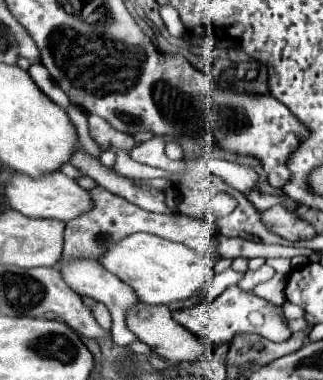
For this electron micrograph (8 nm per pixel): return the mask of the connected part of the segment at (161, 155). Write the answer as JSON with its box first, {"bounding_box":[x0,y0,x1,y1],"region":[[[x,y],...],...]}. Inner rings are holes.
{"bounding_box":[131,135,175,171],"region":[[[155,135],[153,139],[137,145],[131,153],[137,161],[141,163],[147,163],[147,165],[155,165],[159,169],[165,169],[165,171],[175,171],[175,161],[171,161],[167,155],[165,155],[165,137],[161,135]]]}

